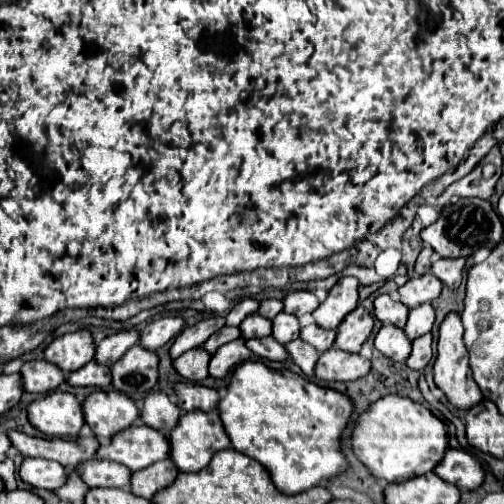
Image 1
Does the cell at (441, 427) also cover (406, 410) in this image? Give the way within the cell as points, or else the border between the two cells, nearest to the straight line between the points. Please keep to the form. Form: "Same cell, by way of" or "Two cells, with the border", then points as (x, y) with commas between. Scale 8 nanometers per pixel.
Same cell, by way of (424, 424)

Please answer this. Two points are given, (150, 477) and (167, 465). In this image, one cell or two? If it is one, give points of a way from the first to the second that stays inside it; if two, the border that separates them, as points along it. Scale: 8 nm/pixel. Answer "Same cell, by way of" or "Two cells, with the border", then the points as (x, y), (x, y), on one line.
Same cell, by way of (157, 468)

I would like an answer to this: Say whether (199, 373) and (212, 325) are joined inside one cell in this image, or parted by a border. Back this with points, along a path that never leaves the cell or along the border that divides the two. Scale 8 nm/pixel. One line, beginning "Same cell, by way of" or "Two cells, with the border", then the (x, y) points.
Two cells, with the border (173, 360), (175, 360), (175, 358), (179, 358), (181, 354), (185, 354), (185, 352), (193, 350), (193, 348), (202, 347)

